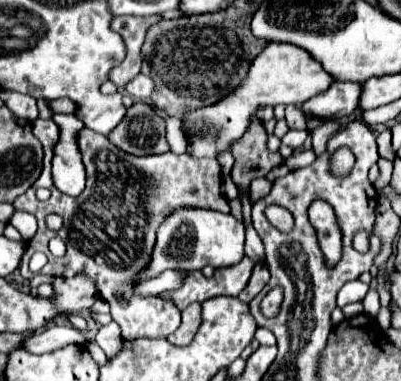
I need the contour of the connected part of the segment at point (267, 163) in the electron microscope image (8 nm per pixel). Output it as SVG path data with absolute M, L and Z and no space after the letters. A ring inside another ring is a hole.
M258 118L252 120L248 134L242 140L232 144L232 154L236 156L236 168L232 168L230 176L236 186L248 186L250 180L258 176L266 176L274 166L282 162L274 162L274 156L266 148L268 134Z

